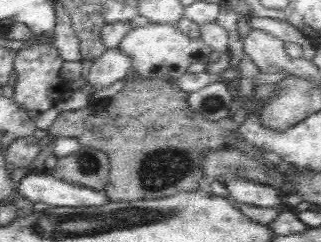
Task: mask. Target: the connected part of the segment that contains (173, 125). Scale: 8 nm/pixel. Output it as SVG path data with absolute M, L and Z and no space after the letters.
M143 78L134 79L124 83L122 90L116 93L111 99L103 101L102 103L93 103L85 106L84 108L75 111L62 111L57 114L53 120L53 124L48 128L49 134L55 137L75 138L80 142L80 146L93 147L100 149L110 158L110 175L106 187L103 191L107 195L109 202L119 201L136 201L145 199L162 199L165 197L173 196L175 193L181 191L199 191L199 180L203 177L203 157L208 151L217 151L217 149L227 147L226 137L230 132L237 132L238 128L245 121L247 109L245 103L241 103L238 110L233 114L233 118L221 119L221 121L213 122L203 119L198 113L191 111L187 107L188 93L179 88L176 82L166 82L165 80L155 78L144 80Z

